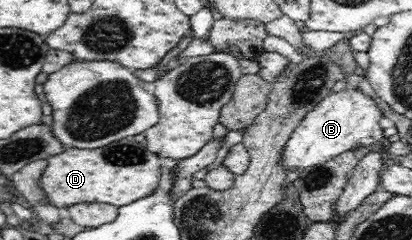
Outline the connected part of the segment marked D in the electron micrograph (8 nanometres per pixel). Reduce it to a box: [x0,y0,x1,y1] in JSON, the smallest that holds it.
[40,138,162,207]

